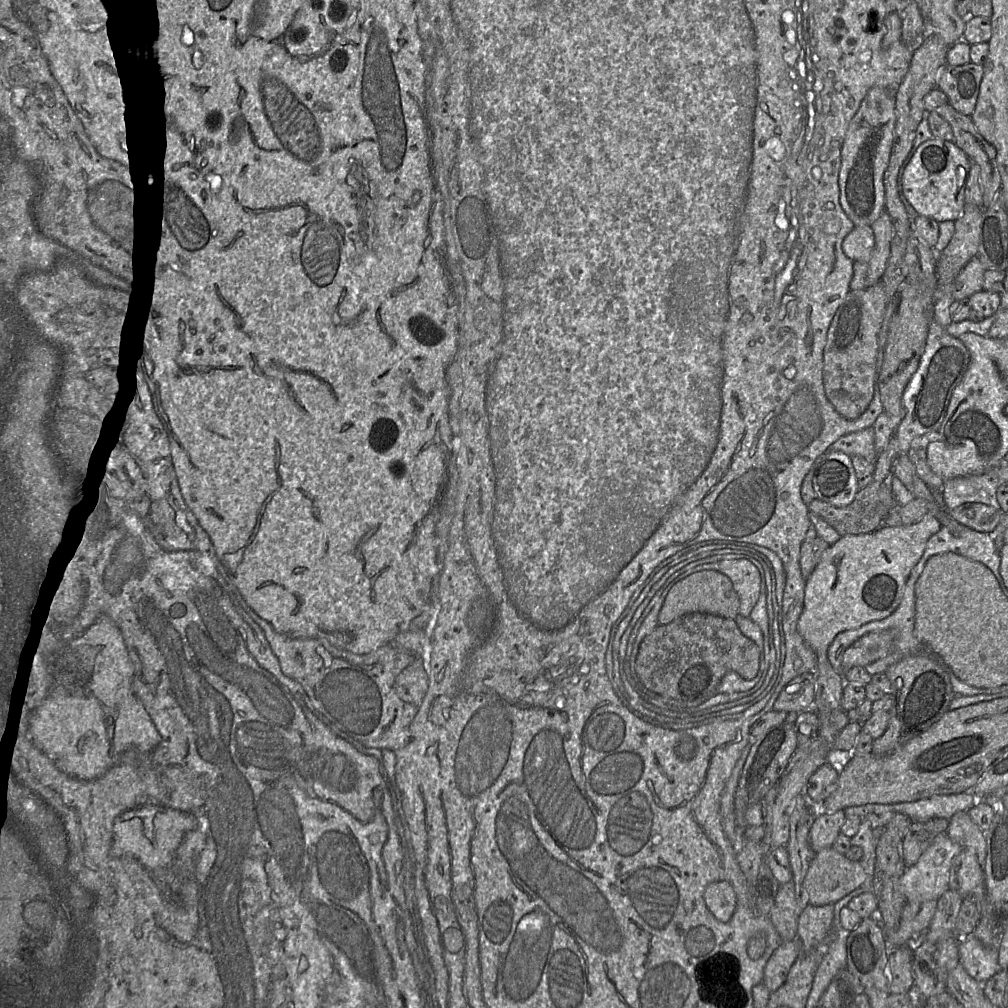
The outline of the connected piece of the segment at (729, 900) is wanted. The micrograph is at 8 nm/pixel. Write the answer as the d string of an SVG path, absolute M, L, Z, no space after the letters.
M729 882L710 883L704 893L707 908L721 922L727 922L734 914L737 897Z

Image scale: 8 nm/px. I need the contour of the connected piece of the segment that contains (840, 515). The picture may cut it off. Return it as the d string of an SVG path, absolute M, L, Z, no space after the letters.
M871 481L859 489L854 500L845 507L833 506L816 497L808 504L808 509L833 527L840 536L845 536L875 531L895 505L892 491Z

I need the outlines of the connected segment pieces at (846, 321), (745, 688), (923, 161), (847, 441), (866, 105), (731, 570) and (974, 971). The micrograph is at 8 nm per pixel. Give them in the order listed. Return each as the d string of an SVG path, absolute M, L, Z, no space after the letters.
M882 281L864 290L850 290L829 326L823 350L823 386L829 402L848 420L859 418L873 398L878 335L887 304Z
M689 613L671 623L657 625L644 638L635 662L635 672L648 690L687 708L695 708L719 693L736 694L733 697L743 698L762 679L759 668L760 650L743 635L735 620L706 613Z
M932 137L917 148L906 167L903 179L904 195L919 216L933 219L939 224L945 221L955 222L961 216L965 207L965 188L970 165L969 157L954 141Z
M873 426L841 436L827 451L840 451L850 457L861 456L868 461L876 462L878 455L875 449Z
M874 87L868 91L851 120L841 153L839 189L841 207L856 227L869 226L885 210L884 175L887 170L896 126L896 105L889 89Z
M724 559L698 567L699 570L717 570L728 576L739 597L739 615L750 618L760 594L760 573L749 559Z
M973 936L961 939L958 954L959 964L981 984L1002 969L998 963L997 948L986 947Z

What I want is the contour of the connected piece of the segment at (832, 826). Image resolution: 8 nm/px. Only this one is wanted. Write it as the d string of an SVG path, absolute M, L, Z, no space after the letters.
M844 811L819 812L815 816L809 830L809 842L815 853L833 845L846 818Z

